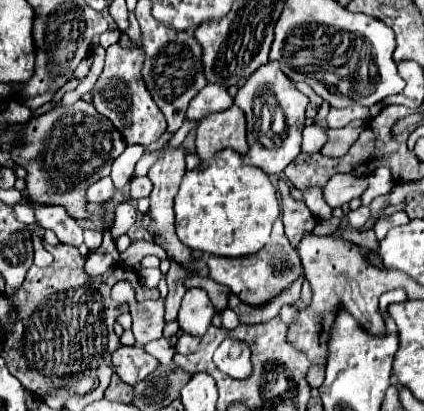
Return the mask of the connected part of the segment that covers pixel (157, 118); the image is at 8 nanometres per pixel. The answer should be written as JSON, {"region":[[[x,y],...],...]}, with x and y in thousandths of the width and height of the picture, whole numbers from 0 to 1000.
{"region":[[[281,107],[257,112],[252,141],[248,141],[248,165],[243,165],[229,204],[215,219],[215,229],[219,229],[215,253],[224,258],[224,268],[233,277],[243,277],[248,287],[257,287],[267,297],[267,307],[285,321],[285,336],[300,355],[304,350],[351,355],[394,311],[389,282],[361,248],[356,229],[347,224],[342,200],[333,190],[333,151],[337,151],[333,122],[285,122]]]}

